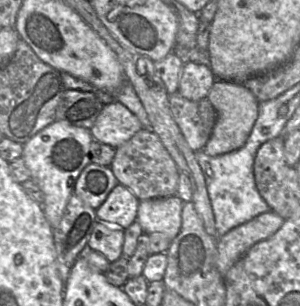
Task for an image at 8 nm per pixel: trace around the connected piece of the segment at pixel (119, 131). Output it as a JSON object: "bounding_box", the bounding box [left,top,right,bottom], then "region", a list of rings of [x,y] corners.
{"bounding_box":[90,103,143,148],"region":[[[122,103],[104,104],[90,132],[94,140],[117,148],[143,128],[139,119]]]}

